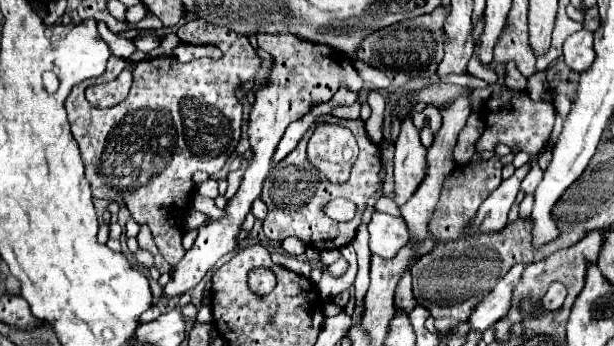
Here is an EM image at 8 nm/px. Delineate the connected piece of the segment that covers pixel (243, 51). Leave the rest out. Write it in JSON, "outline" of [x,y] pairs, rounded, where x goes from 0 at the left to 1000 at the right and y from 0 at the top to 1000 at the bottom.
{"outline":[[[321,52],[314,64],[305,64],[288,87],[288,104],[305,121],[305,127],[350,127],[353,139],[363,139],[363,168],[344,173],[344,168],[324,168],[308,185],[288,179],[282,162],[256,162],[256,168],[236,168],[230,179],[213,185],[213,214],[217,214],[217,243],[210,260],[210,277],[194,295],[191,306],[181,312],[155,312],[138,289],[138,254],[155,237],[171,237],[191,225],[204,197],[207,173],[204,168],[178,168],[174,202],[164,225],[138,231],[129,237],[116,254],[109,289],[106,289],[106,318],[109,341],[116,358],[116,382],[129,416],[135,468],[138,468],[138,509],[142,526],[151,532],[151,561],[155,572],[161,566],[164,543],[168,549],[187,549],[187,538],[204,538],[200,555],[200,584],[210,601],[213,624],[226,647],[239,647],[249,671],[252,705],[265,746],[285,769],[301,723],[295,711],[295,671],[292,647],[279,630],[288,630],[288,613],[301,607],[308,595],[308,578],[318,555],[318,532],[311,520],[314,497],[331,491],[340,503],[353,503],[366,462],[376,451],[383,416],[389,410],[393,393],[393,295],[386,283],[386,260],[393,254],[393,231],[412,231],[415,208],[425,191],[422,162],[415,156],[412,133],[406,127],[406,110],[379,92],[360,69],[344,69],[331,52]]]}

